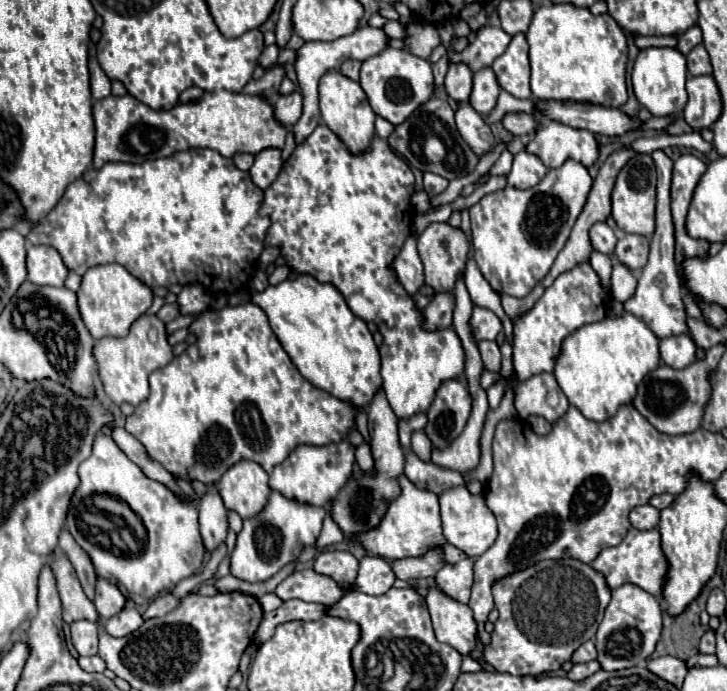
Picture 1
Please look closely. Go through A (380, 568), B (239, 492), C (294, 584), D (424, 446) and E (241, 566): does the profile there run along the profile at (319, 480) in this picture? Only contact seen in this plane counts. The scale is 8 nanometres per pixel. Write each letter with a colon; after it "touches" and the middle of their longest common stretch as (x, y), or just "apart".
A: apart
B: touches (268, 482)
C: apart
D: apart
E: touches (297, 500)

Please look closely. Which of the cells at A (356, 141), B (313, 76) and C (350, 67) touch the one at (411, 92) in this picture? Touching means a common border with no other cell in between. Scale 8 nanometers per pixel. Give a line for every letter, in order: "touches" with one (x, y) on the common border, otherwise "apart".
A: touches (366, 99)
B: touches (375, 54)
C: touches (360, 71)

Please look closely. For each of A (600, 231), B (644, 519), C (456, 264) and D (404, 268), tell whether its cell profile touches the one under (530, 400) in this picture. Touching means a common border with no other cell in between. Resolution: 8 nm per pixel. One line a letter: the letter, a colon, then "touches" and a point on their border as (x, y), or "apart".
A: apart
B: apart
C: apart
D: apart

